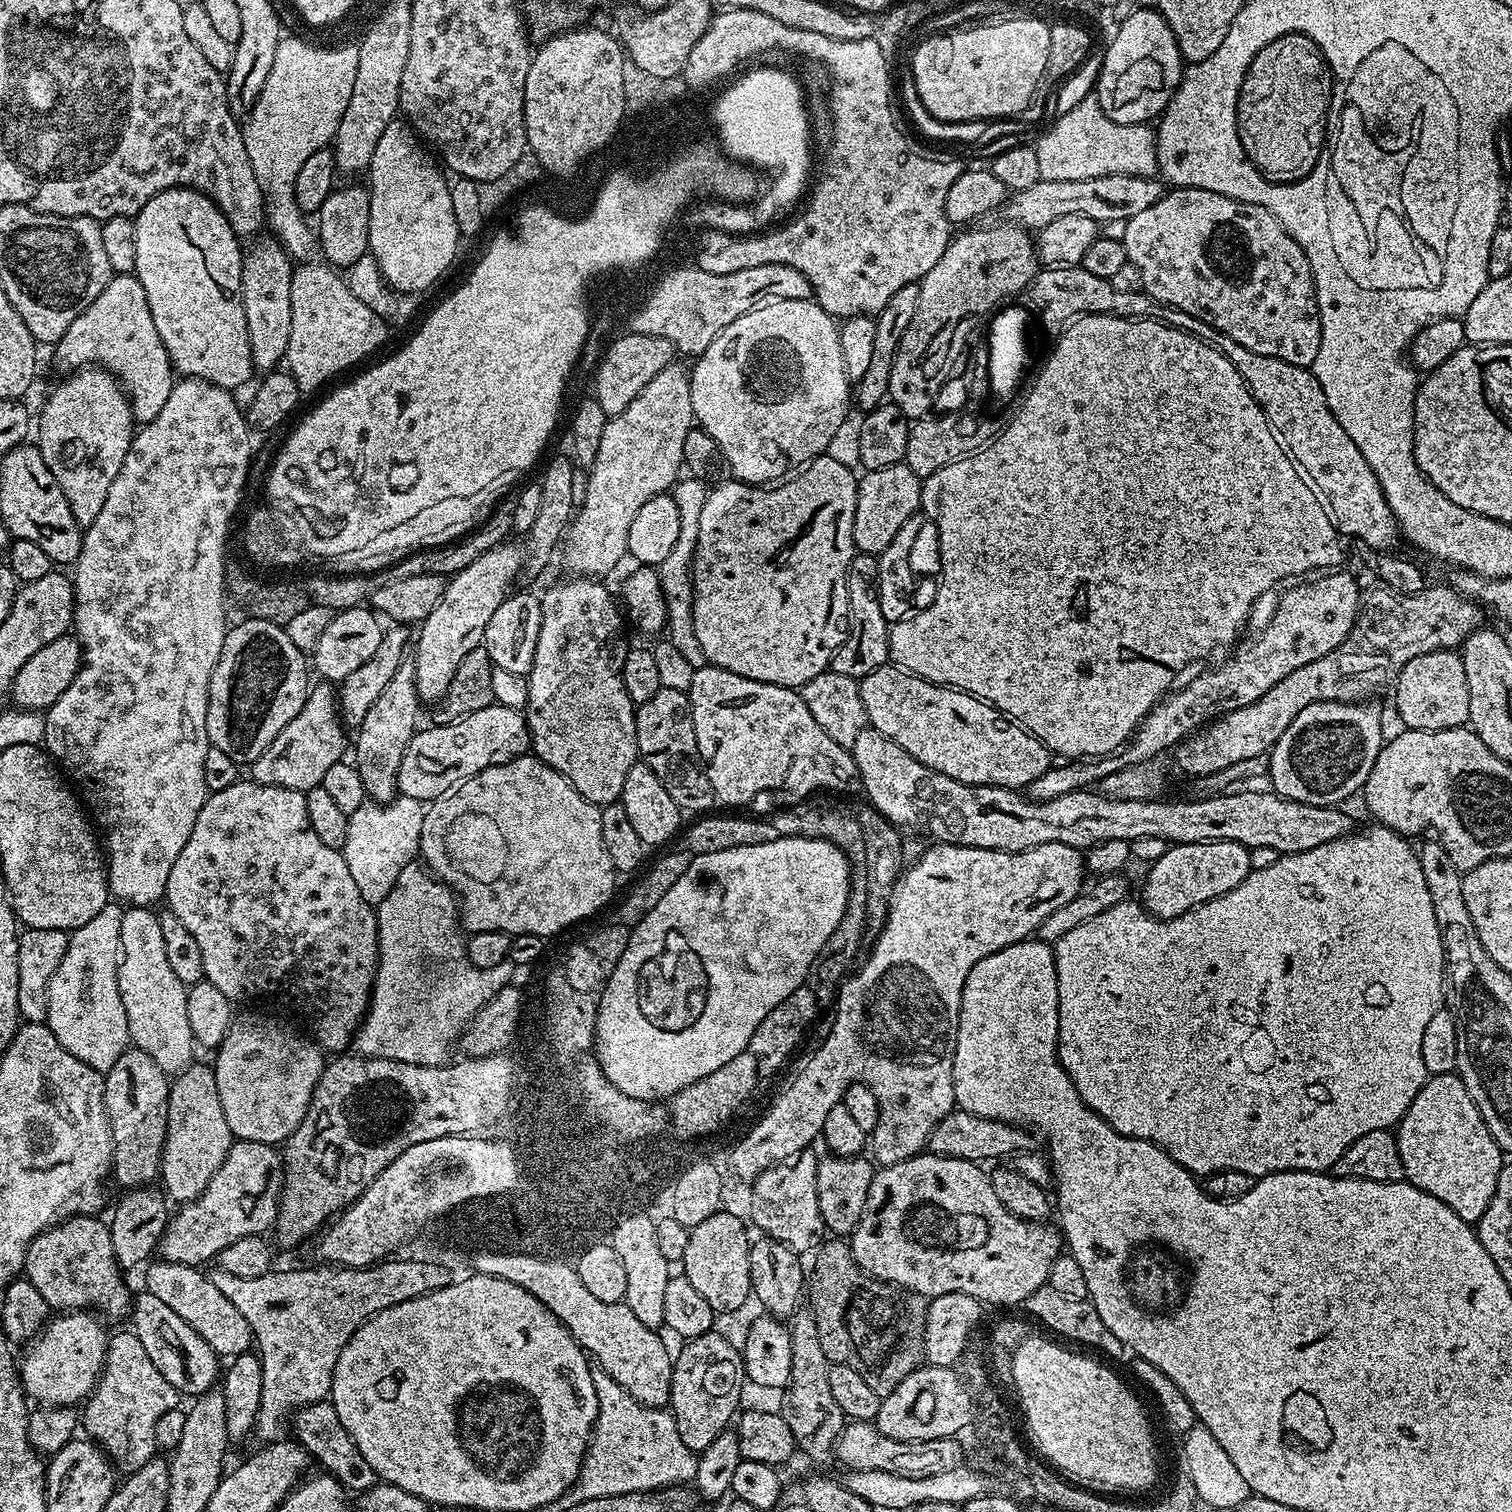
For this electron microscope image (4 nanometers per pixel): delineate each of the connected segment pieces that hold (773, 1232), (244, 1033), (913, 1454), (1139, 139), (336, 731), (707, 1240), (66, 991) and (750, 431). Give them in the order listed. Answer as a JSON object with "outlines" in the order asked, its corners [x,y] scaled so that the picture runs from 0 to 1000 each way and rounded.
{"outlines":[[[[532,761],[526,765],[524,772],[511,771],[501,776],[497,781],[497,789],[495,791],[495,804],[498,813],[503,812],[509,820],[523,825],[527,829],[536,829],[546,819],[546,813],[542,804],[540,787],[540,773],[541,765],[537,761]]],[[[156,676],[142,698],[144,726],[147,726],[147,737],[149,737],[154,752],[187,757],[202,739],[210,713],[214,710],[215,696],[206,687],[200,688],[183,677]]],[[[577,940],[559,941],[556,953],[553,954],[552,962],[559,968],[559,972],[567,974],[588,974],[592,976],[601,976],[610,979],[612,976],[623,975],[623,972],[631,972],[636,970],[638,960],[635,958],[636,953],[632,951],[626,952],[604,952],[597,954],[585,950]]],[[[722,62],[698,79],[684,95],[688,119],[708,120],[710,118],[729,118],[731,115],[765,116],[765,88],[759,81],[740,82],[731,78]]],[[[217,451],[207,452],[204,456],[204,461],[192,478],[187,480],[184,488],[173,496],[170,503],[165,506],[166,515],[170,519],[181,519],[192,522],[197,522],[203,525],[206,521],[212,521],[213,515],[216,515],[216,509],[225,503],[228,502],[228,483],[228,479],[224,470],[224,460],[220,453]]],[[[477,800],[470,803],[466,808],[462,808],[455,816],[452,833],[451,834],[451,843],[470,861],[472,868],[487,866],[493,857],[497,856],[496,848],[496,822],[495,813],[493,808],[484,802]]],[[[73,597],[60,607],[55,612],[47,614],[44,626],[44,631],[41,631],[41,636],[38,636],[38,642],[36,642],[36,647],[33,647],[32,653],[32,674],[32,681],[38,687],[40,692],[49,700],[57,702],[66,710],[73,708],[82,694],[85,692],[85,677],[83,676],[83,665],[81,665],[81,657],[78,657],[78,639],[79,638],[79,621],[81,620],[81,607],[83,601],[79,597]]],[[[539,198],[536,198],[513,198],[509,201],[503,201],[503,203],[491,208],[491,210],[485,210],[467,231],[460,236],[457,241],[456,248],[456,266],[458,267],[458,274],[462,283],[466,285],[474,293],[476,300],[479,302],[483,314],[487,317],[491,317],[493,320],[508,321],[522,313],[526,313],[530,308],[534,308],[542,302],[546,301],[550,294],[550,290],[556,286],[558,277],[561,275],[561,267],[562,270],[562,252],[560,247],[560,242],[557,239],[557,226],[556,226],[556,218],[554,212]]]]}

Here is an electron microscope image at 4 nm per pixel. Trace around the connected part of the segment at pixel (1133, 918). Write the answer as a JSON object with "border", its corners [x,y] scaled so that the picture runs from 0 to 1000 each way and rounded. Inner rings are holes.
{"border":[[[907,546],[905,553],[892,552],[888,554],[882,554],[882,557],[874,557],[874,560],[869,560],[869,562],[863,563],[853,563],[847,565],[843,573],[832,574],[825,577],[825,581],[816,589],[787,602],[776,608],[767,608],[762,605],[756,597],[744,597],[726,604],[726,607],[721,607],[721,610],[716,610],[716,612],[710,612],[708,618],[702,618],[698,625],[698,644],[700,644],[700,673],[701,674],[701,704],[709,712],[710,718],[718,731],[726,736],[739,750],[749,751],[751,754],[759,754],[765,757],[776,769],[779,769],[792,779],[800,778],[801,775],[808,774],[821,774],[821,776],[827,776],[831,779],[839,778],[843,775],[878,775],[890,763],[890,761],[898,753],[906,750],[906,747],[923,747],[926,740],[933,734],[933,729],[938,726],[938,721],[944,715],[946,710],[943,708],[943,702],[940,702],[940,683],[946,673],[956,666],[955,663],[955,624],[951,615],[951,607],[948,607],[948,599],[946,597],[946,589],[943,589],[943,580],[940,578],[939,567],[936,560],[934,561],[927,551],[920,548]]]}

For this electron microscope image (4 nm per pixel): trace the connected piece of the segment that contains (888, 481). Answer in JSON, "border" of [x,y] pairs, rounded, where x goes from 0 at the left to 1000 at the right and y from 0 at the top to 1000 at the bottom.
{"border":[[[596,306],[586,308],[583,311],[572,312],[566,321],[566,337],[565,337],[565,358],[566,365],[572,368],[579,368],[589,361],[591,353],[597,351],[599,343],[609,338],[609,315],[604,313],[600,307]]]}

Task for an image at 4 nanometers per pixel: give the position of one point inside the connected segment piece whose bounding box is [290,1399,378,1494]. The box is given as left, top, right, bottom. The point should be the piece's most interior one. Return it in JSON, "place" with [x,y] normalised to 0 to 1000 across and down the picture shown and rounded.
{"place":[211,946]}

